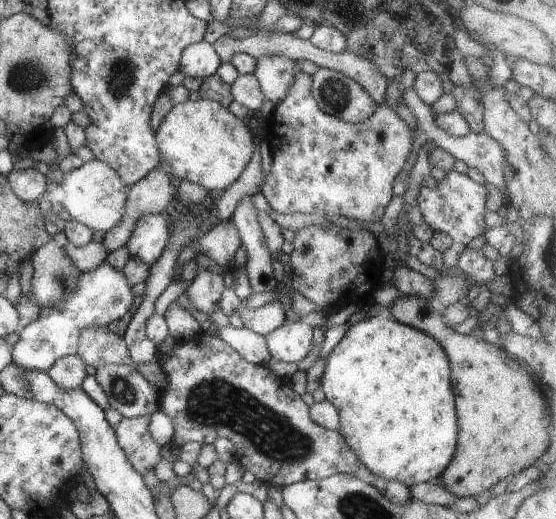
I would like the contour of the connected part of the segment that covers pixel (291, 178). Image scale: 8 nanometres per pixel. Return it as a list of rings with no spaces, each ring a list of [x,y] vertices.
[[[306,72],[296,73],[294,76],[292,86],[289,88],[285,99],[277,106],[273,115],[270,117],[269,125],[272,126],[272,144],[270,156],[274,158],[272,165],[267,167],[265,173],[265,183],[261,188],[261,194],[270,204],[270,208],[280,214],[317,214],[324,216],[326,214],[334,216],[346,216],[346,218],[363,221],[381,221],[384,214],[384,209],[388,206],[388,202],[392,198],[392,184],[398,177],[398,174],[402,170],[404,163],[408,160],[412,148],[414,148],[414,136],[420,129],[418,124],[409,126],[407,122],[404,122],[390,107],[386,107],[382,104],[367,118],[358,123],[348,123],[338,117],[325,113],[316,102],[316,99],[312,96],[310,91],[310,81],[312,76]]]

